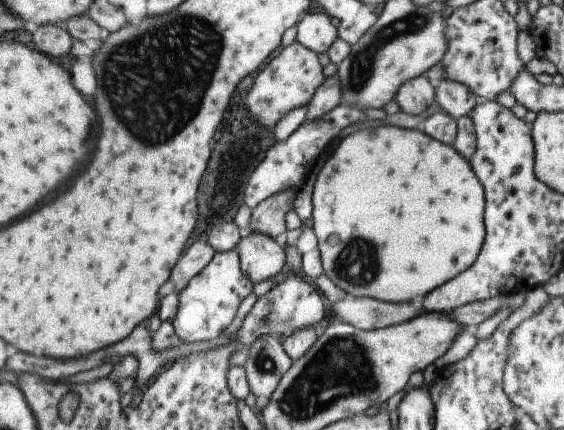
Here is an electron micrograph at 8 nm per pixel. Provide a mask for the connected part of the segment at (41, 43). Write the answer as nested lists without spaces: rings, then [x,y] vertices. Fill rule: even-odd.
[[[43,24],[37,25],[31,30],[31,40],[35,48],[51,58],[59,58],[70,54],[72,37],[63,29],[62,25]]]

